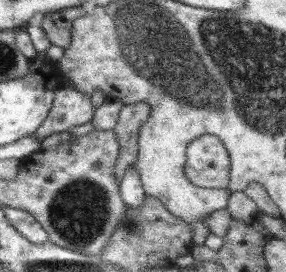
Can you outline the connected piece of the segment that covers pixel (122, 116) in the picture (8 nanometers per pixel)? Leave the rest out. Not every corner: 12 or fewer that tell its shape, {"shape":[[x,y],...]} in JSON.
{"shape":[[148,103],[124,105],[112,129],[120,146],[114,177],[138,159]]}

